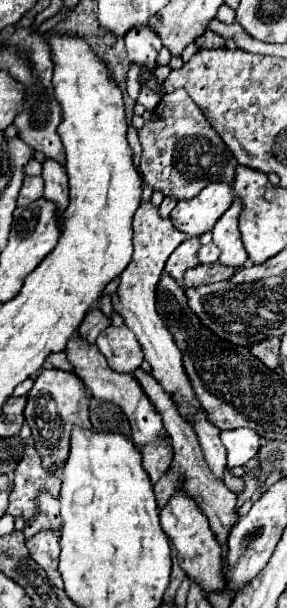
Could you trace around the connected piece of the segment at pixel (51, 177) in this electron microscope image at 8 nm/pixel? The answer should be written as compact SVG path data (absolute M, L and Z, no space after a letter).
M46 157L46 161L42 163L42 179L46 183L44 197L54 201L58 205L58 213L62 215L62 211L68 205L68 177L66 177L66 169L62 165L58 165L58 161Z

